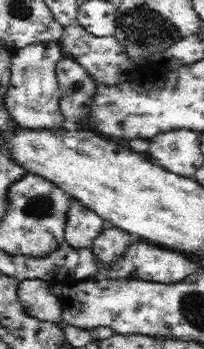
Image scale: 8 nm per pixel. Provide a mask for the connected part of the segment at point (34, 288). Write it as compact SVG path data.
M45 278L24 279L18 286L18 298L20 304L34 317L61 323L61 305L50 283Z

